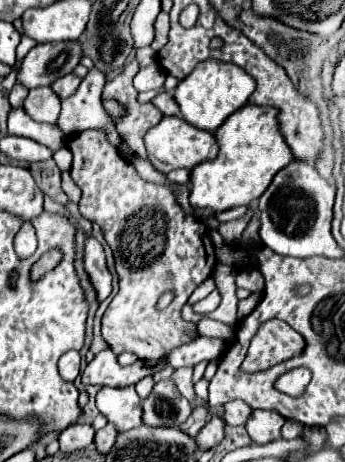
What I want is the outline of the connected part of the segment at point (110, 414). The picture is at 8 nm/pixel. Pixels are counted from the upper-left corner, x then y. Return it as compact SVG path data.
M134 386L100 388L96 394L96 406L118 432L126 432L142 424L142 402Z

